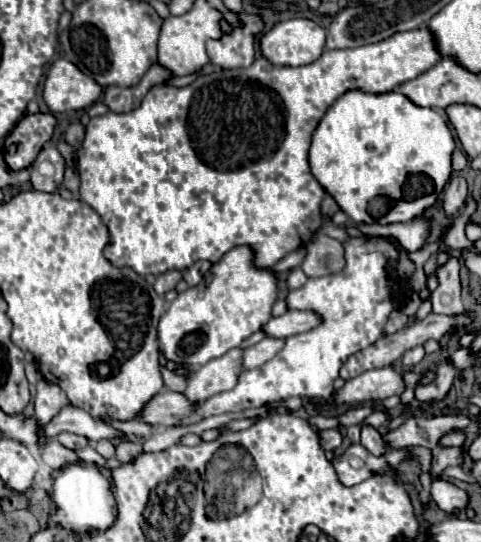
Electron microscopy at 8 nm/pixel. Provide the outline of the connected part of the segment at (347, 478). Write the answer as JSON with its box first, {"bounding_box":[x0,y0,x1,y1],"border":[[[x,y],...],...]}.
{"bounding_box":[333,443,411,487],"border":[[[353,443],[333,459],[333,467],[339,475],[339,481],[351,487],[369,479],[375,473],[391,473],[399,463],[409,459],[411,457],[405,449],[389,449],[381,457],[375,457],[365,447]]]}

